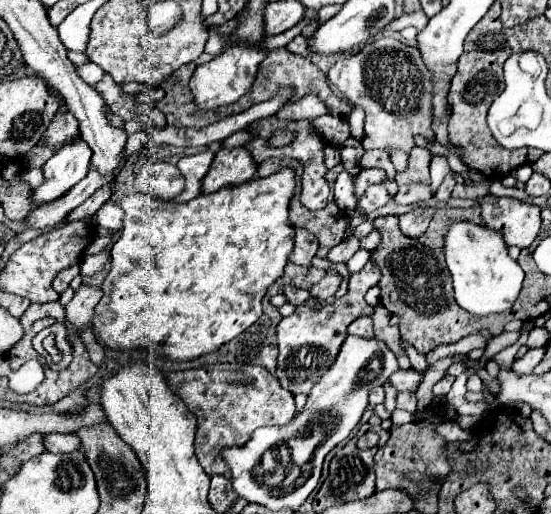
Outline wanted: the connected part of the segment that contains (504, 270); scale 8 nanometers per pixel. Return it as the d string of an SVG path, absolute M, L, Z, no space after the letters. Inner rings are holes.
M456 222L446 234L444 252L454 284L454 300L460 308L474 316L500 314L512 308L520 294L524 272L518 262L508 256L506 244L498 232L472 222Z

